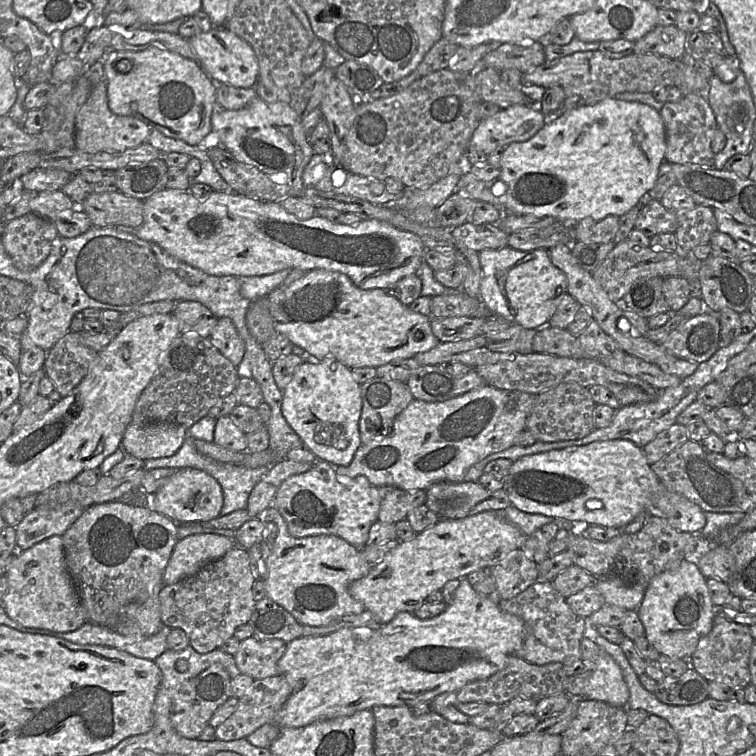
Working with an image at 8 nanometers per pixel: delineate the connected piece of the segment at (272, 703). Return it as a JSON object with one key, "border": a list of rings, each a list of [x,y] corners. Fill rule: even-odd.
{"border":[[[279,674],[259,680],[254,680],[251,687],[239,699],[238,708],[222,724],[215,728],[216,739],[231,741],[247,738],[259,727],[275,722],[279,711],[291,694],[291,686],[284,675]]]}

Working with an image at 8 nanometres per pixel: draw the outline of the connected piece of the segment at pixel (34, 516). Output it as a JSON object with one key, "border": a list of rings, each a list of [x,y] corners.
{"border":[[[74,504],[34,508],[16,526],[16,552],[27,550],[53,535],[62,536],[84,510],[84,507]]]}

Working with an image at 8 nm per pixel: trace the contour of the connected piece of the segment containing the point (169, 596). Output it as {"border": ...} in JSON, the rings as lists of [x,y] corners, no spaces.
{"border":[[[235,543],[235,546],[223,557],[208,563],[195,575],[163,586],[159,594],[161,620],[164,625],[172,629],[182,629],[187,634],[190,645],[199,654],[211,652],[231,638],[238,626],[249,623],[256,603],[253,597],[255,581],[248,551]]]}

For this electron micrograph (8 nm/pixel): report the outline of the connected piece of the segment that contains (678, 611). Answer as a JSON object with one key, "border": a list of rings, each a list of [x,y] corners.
{"border":[[[696,557],[684,559],[675,569],[663,571],[653,577],[637,609],[645,629],[645,637],[654,648],[662,655],[683,660],[690,659],[698,641],[710,632],[717,612]]]}

